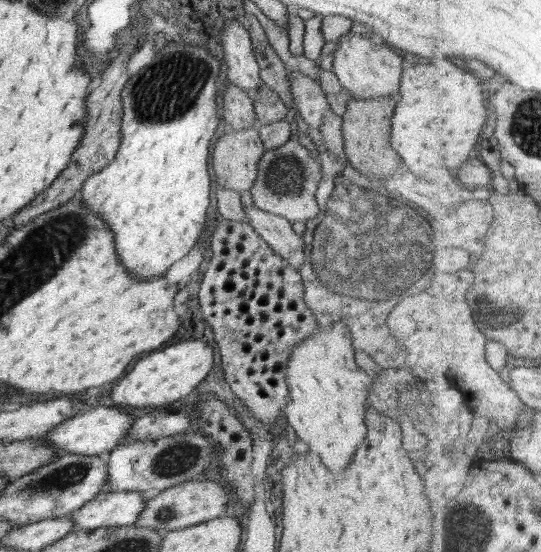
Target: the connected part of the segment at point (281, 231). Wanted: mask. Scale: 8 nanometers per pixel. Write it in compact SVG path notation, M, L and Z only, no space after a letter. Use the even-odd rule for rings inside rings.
M255 205L243 208L253 229L294 268L304 262L304 239L294 233L292 223L279 214L272 214L256 208Z

